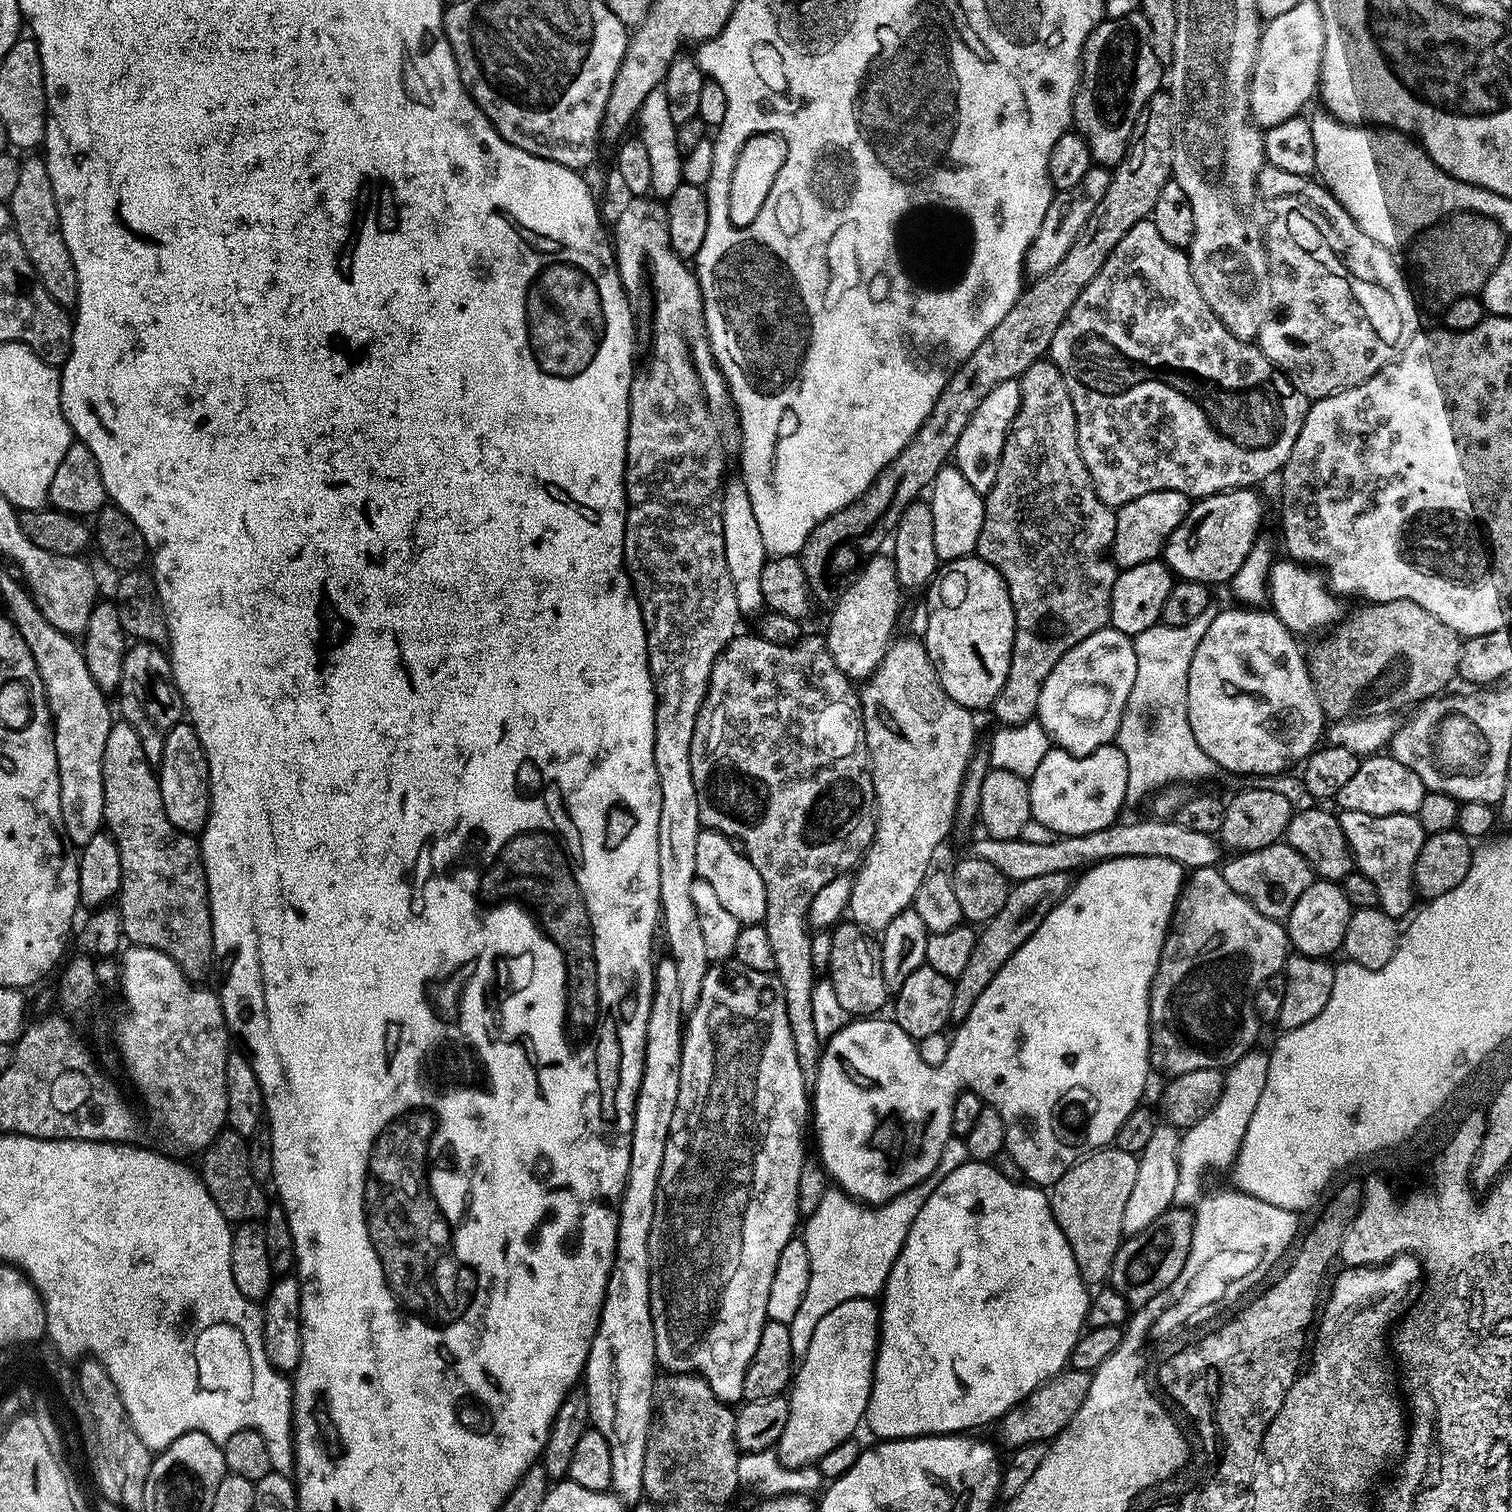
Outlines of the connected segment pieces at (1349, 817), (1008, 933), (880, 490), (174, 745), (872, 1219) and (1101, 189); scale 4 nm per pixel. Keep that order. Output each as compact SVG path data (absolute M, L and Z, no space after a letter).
M1350 810L1349 812L1341 811L1339 817L1355 867L1362 874L1366 874L1366 878L1370 878L1370 882L1374 882L1374 887L1378 889L1379 911L1393 918L1401 918L1400 916L1406 915L1408 911L1411 913L1413 911L1412 896L1414 897L1412 871L1416 864L1398 864L1398 862L1386 864L1386 858L1394 856L1390 854L1390 850L1396 850L1396 840L1392 838L1414 838L1414 854L1422 850L1426 834L1415 816L1406 814L1379 816L1378 814L1362 814L1362 810Z
M1069 872L1058 874L1042 874L1041 877L1017 881L1008 891L1006 903L990 921L987 921L977 935L974 953L970 956L969 964L954 982L954 1002L951 1003L950 1022L959 1026L969 1016L978 995L986 990L993 981L994 975L1005 965L1022 945L1034 934L1034 931L1045 920L1050 910L1063 900L1072 885Z
M892 462L885 463L884 467L877 471L876 477L872 484L868 485L868 489L865 492L860 493L860 496L848 503L846 507L836 509L835 515L828 516L821 524L815 525L812 533L804 539L804 545L800 547L798 557L801 570L805 572L807 591L813 597L816 595L820 600L827 598L829 577L826 573L829 571L829 560L832 552L845 542L855 541L862 533L870 530L876 520L886 514L902 478L902 466L896 466Z
M181 722L168 731L158 761L158 779L162 790L162 802L166 806L166 818L170 818L172 825L181 832L203 833L210 803L208 763L204 757L202 742L191 723Z
M953 1138L946 1142L936 1169L921 1184L885 1204L869 1206L857 1202L843 1190L829 1191L822 1202L818 1202L818 1210L807 1217L802 1228L802 1237L811 1260L811 1272L805 1298L789 1325L796 1354L803 1354L808 1349L818 1322L822 1322L822 1318L826 1318L834 1306L842 1306L842 1302L847 1300L876 1298L883 1293L884 1283L888 1280L890 1270L906 1242L910 1226L918 1218L926 1198L930 1198L946 1174L958 1170L958 1166L965 1164L969 1158L963 1139Z
M1094 166L1078 182L1078 186L1072 188L1065 187L1062 192L1057 191L1053 195L1052 203L1045 207L1046 218L1042 222L1040 229L1037 229L1034 242L1028 245L1028 253L1023 258L1022 264L1032 278L1049 276L1066 258L1070 246L1081 236L1081 233L1087 229L1088 225L1093 223L1097 209L1100 207L1102 198L1112 181L1112 172L1103 166Z

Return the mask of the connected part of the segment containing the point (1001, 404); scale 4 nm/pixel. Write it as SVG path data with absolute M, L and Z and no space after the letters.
M1007 380L994 387L969 418L969 424L958 438L954 453L954 463L962 470L962 478L982 494L987 494L998 478L998 466L1002 458L1004 443L1012 429L1014 418L1020 409L1020 382Z

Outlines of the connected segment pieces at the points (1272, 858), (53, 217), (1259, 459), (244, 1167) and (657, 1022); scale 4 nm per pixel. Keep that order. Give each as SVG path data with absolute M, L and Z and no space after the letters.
M1277 842L1262 850L1241 852L1233 857L1222 868L1226 886L1230 886L1234 894L1246 898L1263 916L1271 920L1287 921L1290 910L1294 910L1294 902L1302 898L1314 879L1313 870L1306 858L1302 858L1302 854L1298 854L1298 850L1291 848L1287 842Z
M24 160L18 174L18 186L14 186L14 194L10 201L12 220L17 238L22 242L26 254L36 271L36 277L42 286L56 299L61 308L68 310L76 303L78 294L78 278L74 270L74 262L70 258L70 250L60 232L60 215L54 198L54 186L50 182L47 163L40 160Z
M1151 219L1139 220L1117 242L1104 261L1101 272L1081 290L1073 308L1054 335L1050 359L1058 366L1066 382L1066 390L1070 390L1082 462L1096 486L1098 498L1109 506L1119 506L1134 498L1142 498L1142 494L1162 490L1174 490L1190 498L1200 498L1217 496L1219 492L1230 492L1238 488L1252 488L1259 480L1264 480L1275 472L1277 475L1283 469L1290 450L1294 450L1294 442L1302 430L1302 422L1310 407L1308 397L1300 393L1291 380L1265 358L1255 343L1240 340L1230 334L1230 330L1226 330L1214 310L1210 310L1206 298L1202 298L1198 282L1194 282L1189 253L1170 246L1170 242L1158 234L1158 226L1154 226Z
M221 1130L211 1144L203 1149L198 1167L198 1177L206 1186L210 1198L222 1210L229 1222L256 1222L265 1215L266 1199L261 1185L250 1174L248 1169L248 1146L245 1137L231 1130Z
M671 958L657 959L654 964L654 995L648 1019L648 1043L644 1047L644 1077L640 1080L636 1121L632 1127L632 1158L628 1184L618 1201L620 1225L616 1228L616 1260L608 1276L604 1305L600 1307L600 1324L582 1373L582 1384L588 1394L591 1427L601 1432L610 1446L611 1491L628 1506L641 1503L644 1496L642 1470L646 1462L648 1431L654 1415L654 1393L658 1388L657 1325L654 1316L652 1320L654 1277L648 1243L658 1211L658 1185L670 1134L670 1118L674 1118L680 1089L682 1011L675 964Z

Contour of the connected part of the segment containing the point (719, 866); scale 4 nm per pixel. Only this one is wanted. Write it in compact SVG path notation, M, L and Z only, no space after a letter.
M702 830L698 834L696 862L697 877L714 886L714 894L718 894L722 906L726 906L726 910L730 910L741 925L759 925L763 921L768 912L768 891L762 882L762 874L754 870L747 855L729 837L723 832Z

